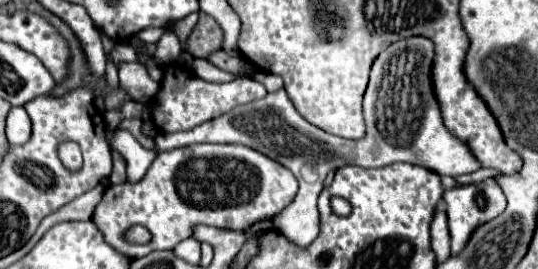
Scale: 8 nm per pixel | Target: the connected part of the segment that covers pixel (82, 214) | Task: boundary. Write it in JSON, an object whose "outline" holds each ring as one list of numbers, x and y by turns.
{"outline":[[97,185,93,191,73,199,69,205,63,205,61,209,57,209,55,213,47,215,41,225,39,225,39,233,43,235,47,229,51,229,55,223,61,223,61,221,83,221,83,219,91,219,93,217,93,211,95,207,99,205,103,197,103,191,101,191,101,185]]}

